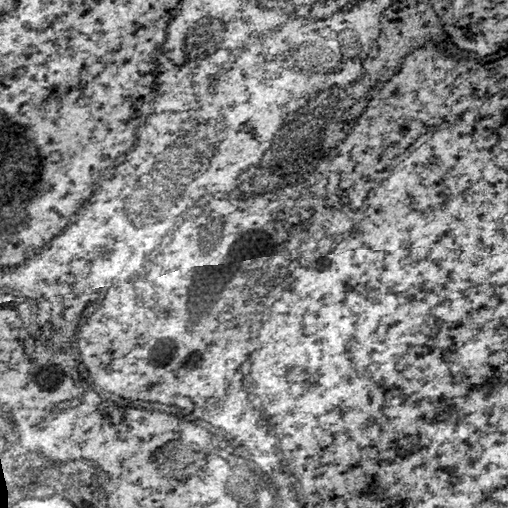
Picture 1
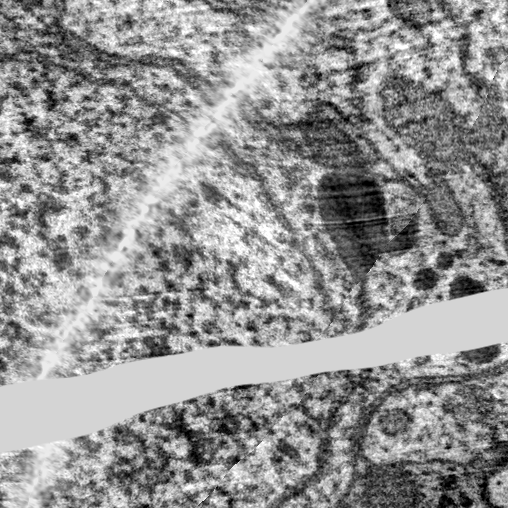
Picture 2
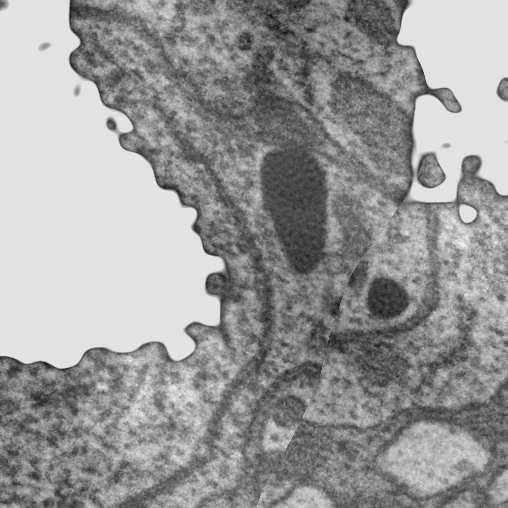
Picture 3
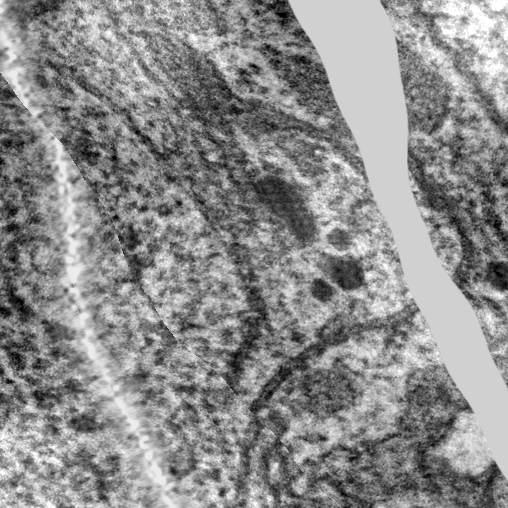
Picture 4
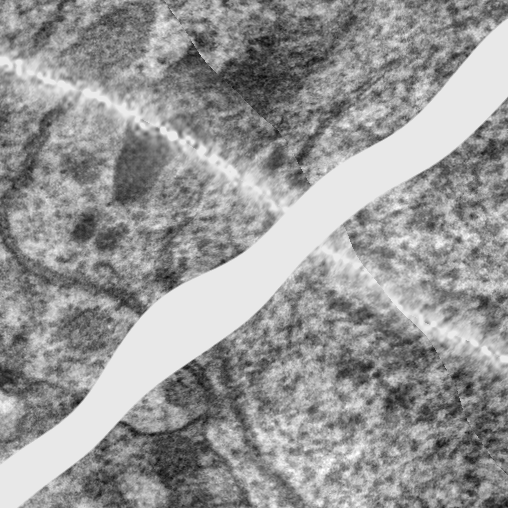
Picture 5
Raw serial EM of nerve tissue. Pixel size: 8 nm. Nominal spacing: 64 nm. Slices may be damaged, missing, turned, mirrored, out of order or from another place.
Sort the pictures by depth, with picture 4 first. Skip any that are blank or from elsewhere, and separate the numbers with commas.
4, 1, 5, 2, 3

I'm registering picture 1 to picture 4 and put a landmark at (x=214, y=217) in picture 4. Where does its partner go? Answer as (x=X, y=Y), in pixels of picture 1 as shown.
(x=281, y=276)

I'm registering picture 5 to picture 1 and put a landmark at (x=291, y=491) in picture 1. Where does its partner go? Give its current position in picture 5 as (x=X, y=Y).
(x=234, y=404)

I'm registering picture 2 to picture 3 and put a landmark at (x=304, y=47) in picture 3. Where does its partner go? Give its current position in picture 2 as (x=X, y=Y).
(x=350, y=59)

